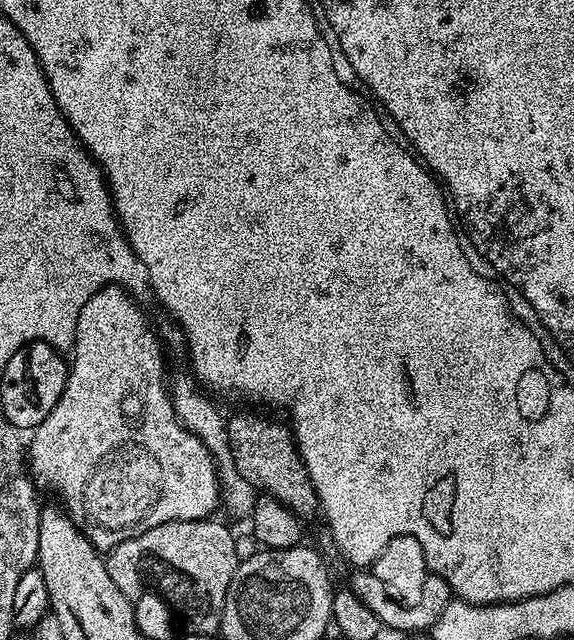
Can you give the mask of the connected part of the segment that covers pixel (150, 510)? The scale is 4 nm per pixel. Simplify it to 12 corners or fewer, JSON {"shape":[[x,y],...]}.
{"shape":[[85,302],[29,475],[103,554],[208,519],[221,483],[163,344]]}

